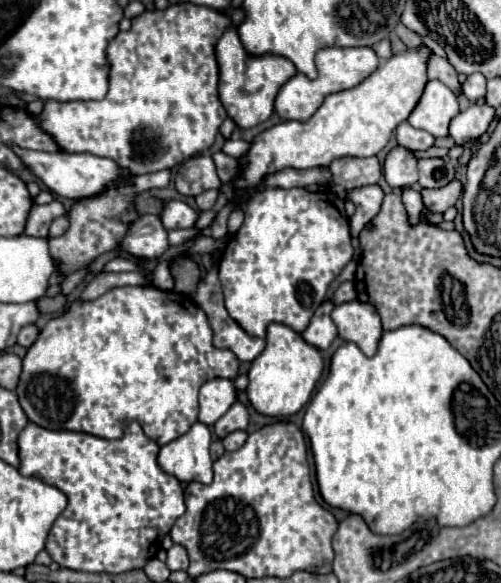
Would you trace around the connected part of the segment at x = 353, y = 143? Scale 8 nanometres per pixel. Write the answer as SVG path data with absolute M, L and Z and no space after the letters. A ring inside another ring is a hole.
M429 47L395 53L357 87L327 95L325 103L311 119L283 121L257 135L249 153L241 157L243 169L247 169L247 173L235 181L235 197L241 197L239 189L243 189L243 185L257 185L263 173L275 173L275 169L327 167L339 157L377 155L387 145L393 129L403 123L419 103L427 85L427 63L431 53L433 51Z

